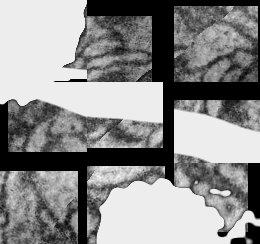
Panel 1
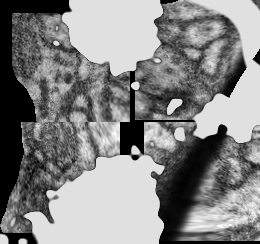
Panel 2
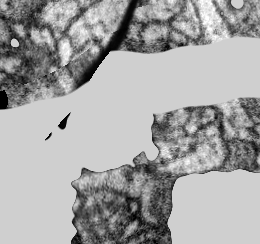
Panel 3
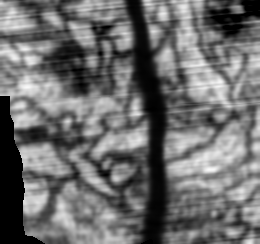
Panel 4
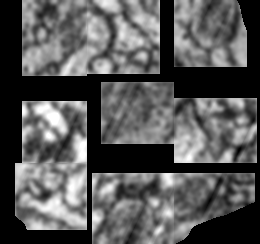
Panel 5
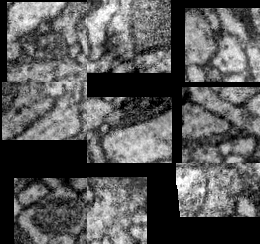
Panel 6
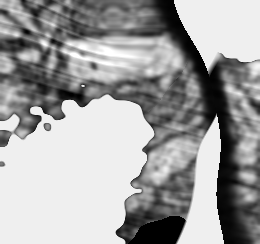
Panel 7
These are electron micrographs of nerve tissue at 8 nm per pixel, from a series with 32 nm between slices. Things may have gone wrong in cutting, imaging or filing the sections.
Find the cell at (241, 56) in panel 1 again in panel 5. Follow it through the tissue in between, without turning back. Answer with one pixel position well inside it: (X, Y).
(66, 165)

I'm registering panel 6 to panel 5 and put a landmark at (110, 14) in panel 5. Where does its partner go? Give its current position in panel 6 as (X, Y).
(225, 32)

